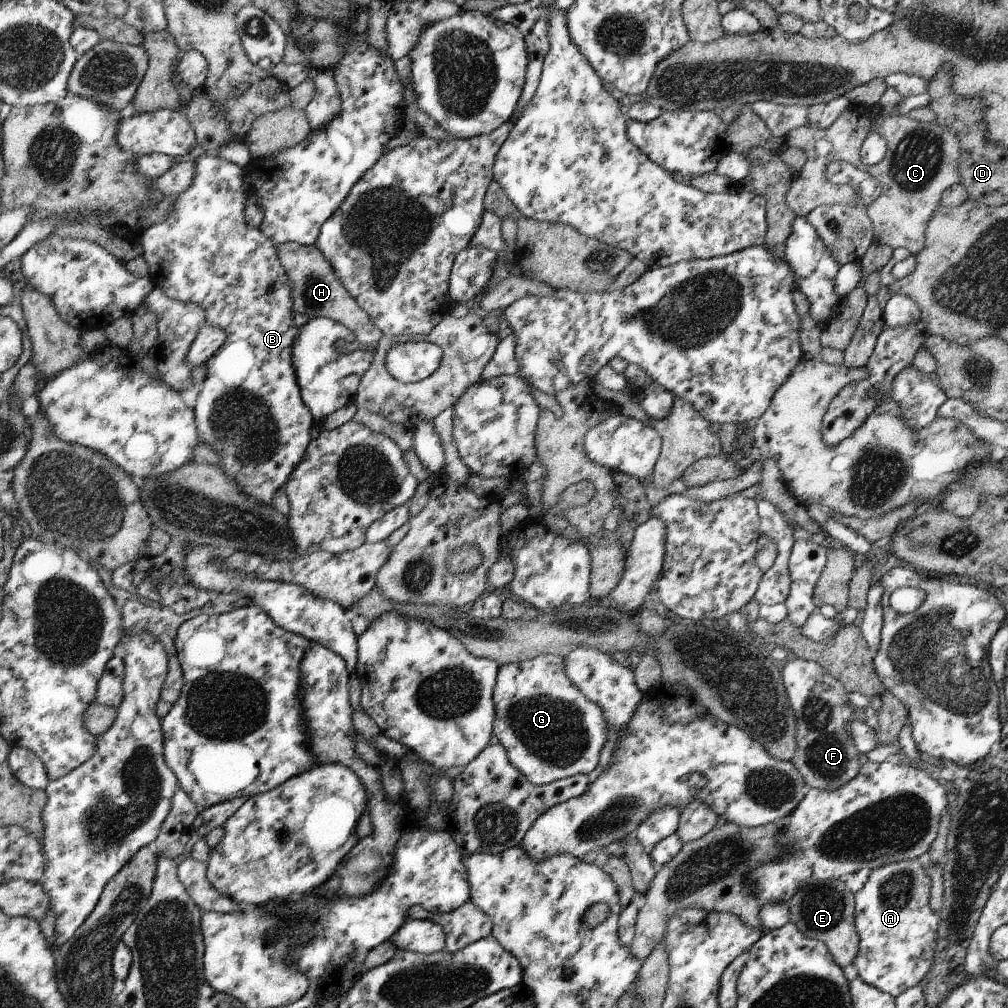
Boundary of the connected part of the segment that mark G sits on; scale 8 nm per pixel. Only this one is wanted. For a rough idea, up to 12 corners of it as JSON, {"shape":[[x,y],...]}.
{"shape":[[554,652],[502,665],[496,742],[530,782],[598,766],[609,719]]}

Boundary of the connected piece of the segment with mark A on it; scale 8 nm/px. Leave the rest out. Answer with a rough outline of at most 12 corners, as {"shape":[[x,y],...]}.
{"shape":[[918,859],[857,891],[862,982],[897,998],[933,966],[941,920]]}

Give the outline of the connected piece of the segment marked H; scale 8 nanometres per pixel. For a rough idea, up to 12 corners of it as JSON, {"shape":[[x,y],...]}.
{"shape":[[278,245],[293,310],[349,327],[341,354],[374,352],[383,332],[314,245]]}

